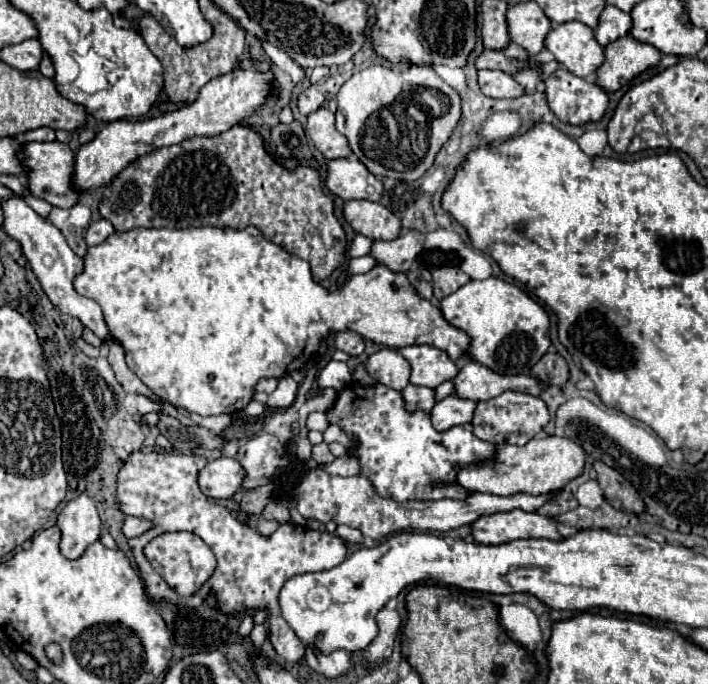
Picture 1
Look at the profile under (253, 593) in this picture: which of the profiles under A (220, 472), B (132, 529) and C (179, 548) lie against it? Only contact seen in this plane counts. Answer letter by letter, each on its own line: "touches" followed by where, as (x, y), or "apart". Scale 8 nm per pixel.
A: touches (199, 486)
B: touches (143, 519)
C: touches (164, 578)

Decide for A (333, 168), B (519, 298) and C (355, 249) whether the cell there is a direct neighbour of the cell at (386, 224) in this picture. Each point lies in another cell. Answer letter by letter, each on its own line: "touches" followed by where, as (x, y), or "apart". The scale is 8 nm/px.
A: touches (362, 199)
B: apart
C: touches (365, 236)

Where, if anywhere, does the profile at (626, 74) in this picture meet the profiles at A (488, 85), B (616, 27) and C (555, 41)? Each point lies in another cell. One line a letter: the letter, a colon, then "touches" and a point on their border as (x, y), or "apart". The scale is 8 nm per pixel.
A: apart
B: touches (616, 39)
C: touches (600, 63)

